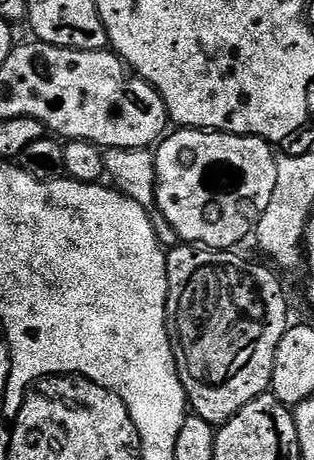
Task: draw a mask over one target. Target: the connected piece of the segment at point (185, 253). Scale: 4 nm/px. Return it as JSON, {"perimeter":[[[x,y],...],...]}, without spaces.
{"perimeter":[[[176,246],[167,252],[167,329],[171,339],[173,358],[177,362],[177,374],[181,378],[181,386],[187,395],[190,411],[194,415],[205,418],[205,422],[216,426],[222,426],[232,420],[240,410],[249,406],[249,402],[253,402],[270,389],[277,346],[289,327],[287,296],[283,293],[278,278],[265,265],[254,264],[243,256],[234,256],[235,254],[231,250],[196,250],[191,246]]]}

